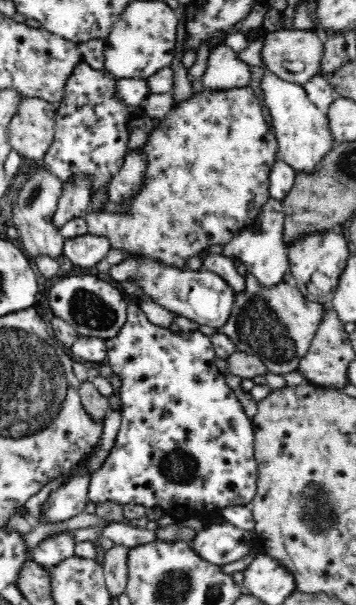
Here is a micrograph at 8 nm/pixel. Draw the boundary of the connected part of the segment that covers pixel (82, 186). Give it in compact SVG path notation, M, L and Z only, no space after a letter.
M82 176L79 180L76 178L65 184L52 217L56 228L60 230L62 225L70 219L87 214L92 195L91 180L87 176Z

